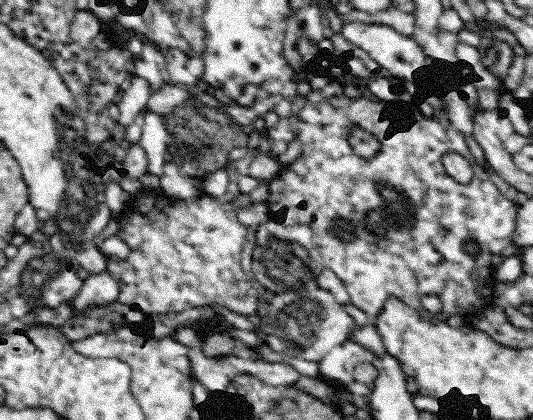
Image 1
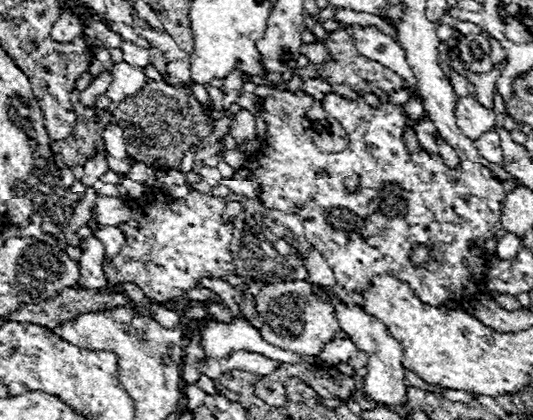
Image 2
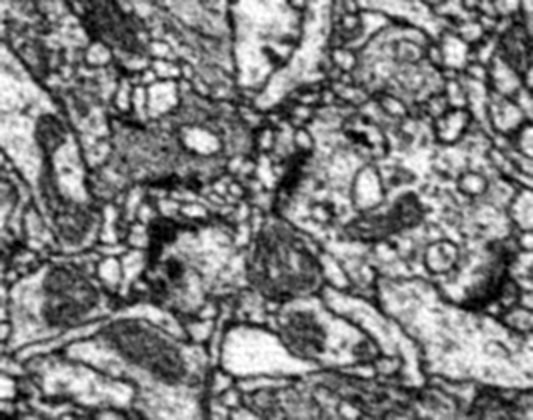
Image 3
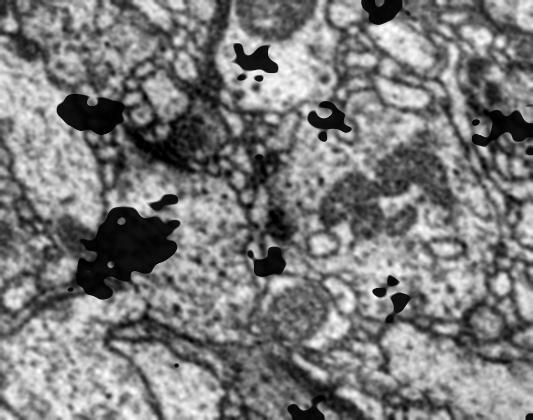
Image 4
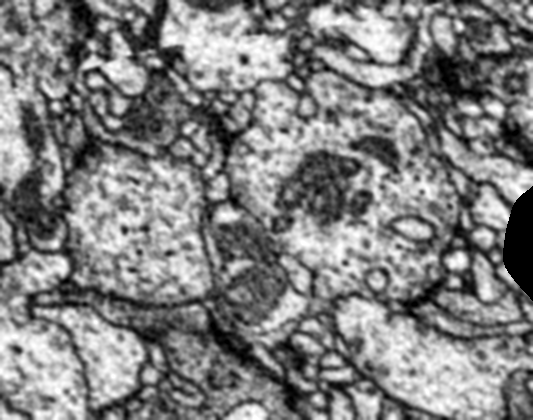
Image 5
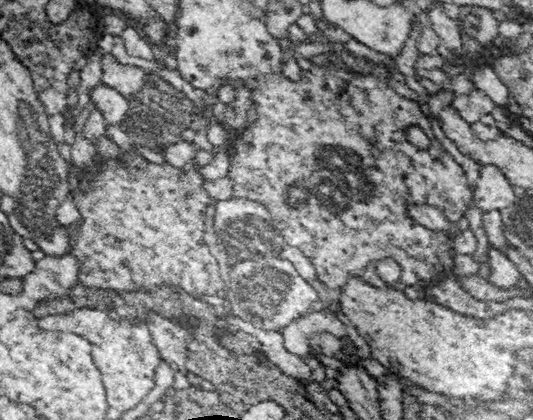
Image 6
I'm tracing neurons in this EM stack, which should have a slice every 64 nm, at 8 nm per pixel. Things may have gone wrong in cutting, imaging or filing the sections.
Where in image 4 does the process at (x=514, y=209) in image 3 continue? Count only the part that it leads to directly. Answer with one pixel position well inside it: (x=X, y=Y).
(x=532, y=232)

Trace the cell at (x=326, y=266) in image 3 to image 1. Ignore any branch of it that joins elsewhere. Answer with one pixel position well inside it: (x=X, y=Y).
(x=327, y=281)

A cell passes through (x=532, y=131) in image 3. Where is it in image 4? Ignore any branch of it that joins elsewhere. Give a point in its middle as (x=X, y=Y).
(x=520, y=168)

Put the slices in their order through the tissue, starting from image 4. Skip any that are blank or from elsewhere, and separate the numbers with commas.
4, 5, 6, 1, 2, 3

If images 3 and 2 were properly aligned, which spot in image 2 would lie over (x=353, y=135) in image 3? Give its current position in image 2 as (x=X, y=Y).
(x=313, y=128)

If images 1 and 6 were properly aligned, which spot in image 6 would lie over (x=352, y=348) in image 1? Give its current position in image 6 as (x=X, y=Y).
(x=312, y=319)

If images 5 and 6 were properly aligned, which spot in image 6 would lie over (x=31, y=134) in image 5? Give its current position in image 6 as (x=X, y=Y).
(x=33, y=146)

